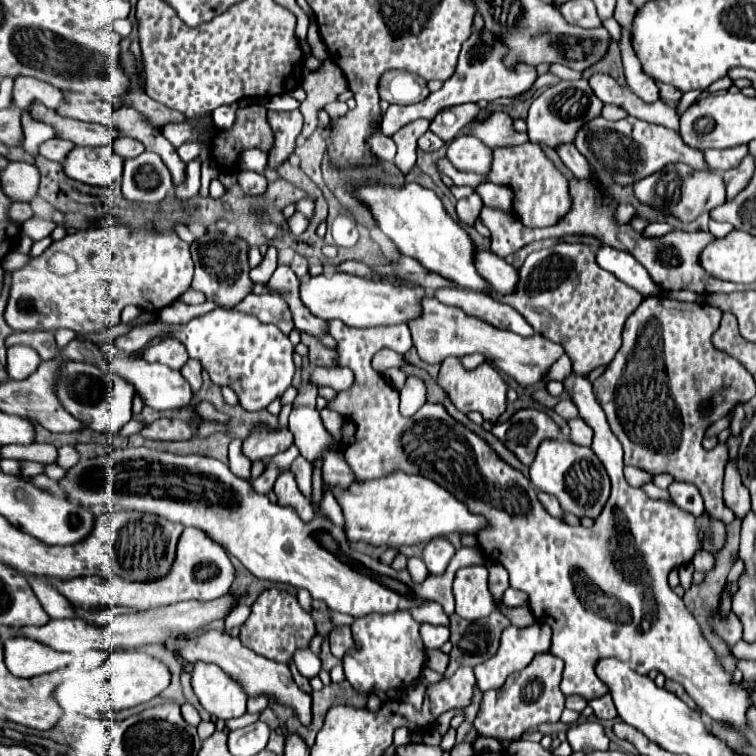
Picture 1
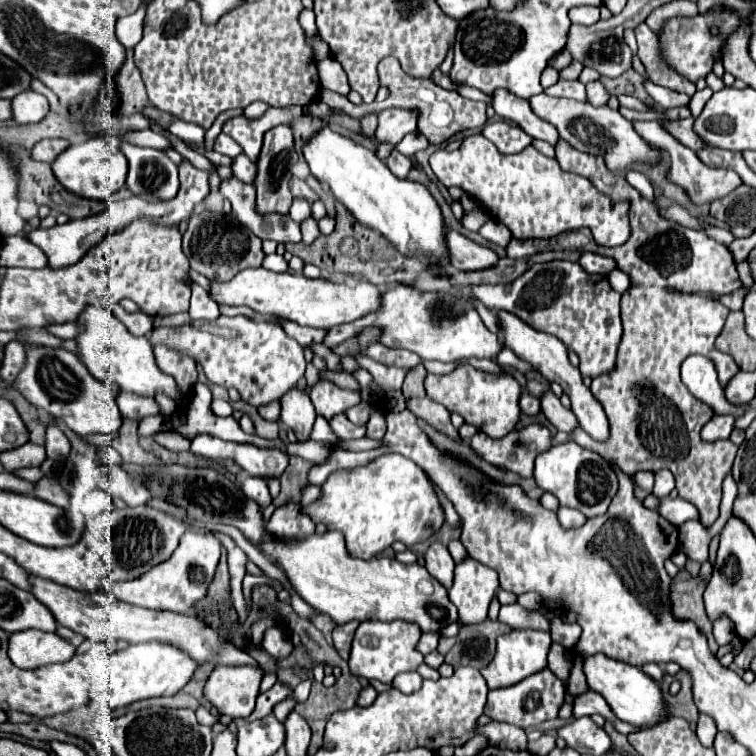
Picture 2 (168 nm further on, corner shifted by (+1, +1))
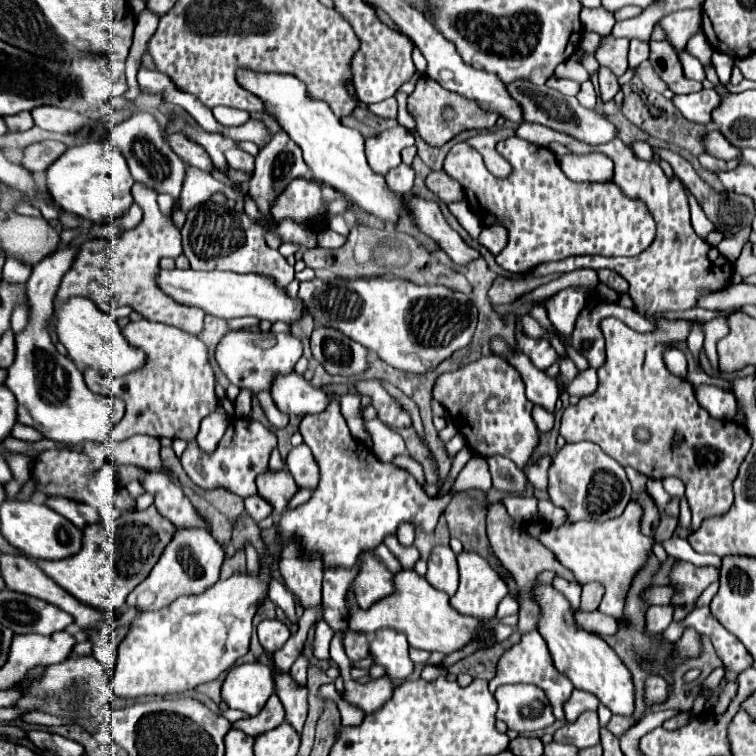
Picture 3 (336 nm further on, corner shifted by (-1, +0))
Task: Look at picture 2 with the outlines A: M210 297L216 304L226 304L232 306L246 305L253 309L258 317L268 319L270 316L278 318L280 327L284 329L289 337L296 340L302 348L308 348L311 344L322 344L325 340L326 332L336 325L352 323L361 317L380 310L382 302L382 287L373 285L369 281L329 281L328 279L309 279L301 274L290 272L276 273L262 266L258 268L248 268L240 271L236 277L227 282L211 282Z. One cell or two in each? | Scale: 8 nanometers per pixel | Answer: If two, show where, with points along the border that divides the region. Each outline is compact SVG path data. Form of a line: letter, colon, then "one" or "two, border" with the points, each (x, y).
A: two, border (278, 318), (291, 319), (299, 324), (306, 324), (326, 330)

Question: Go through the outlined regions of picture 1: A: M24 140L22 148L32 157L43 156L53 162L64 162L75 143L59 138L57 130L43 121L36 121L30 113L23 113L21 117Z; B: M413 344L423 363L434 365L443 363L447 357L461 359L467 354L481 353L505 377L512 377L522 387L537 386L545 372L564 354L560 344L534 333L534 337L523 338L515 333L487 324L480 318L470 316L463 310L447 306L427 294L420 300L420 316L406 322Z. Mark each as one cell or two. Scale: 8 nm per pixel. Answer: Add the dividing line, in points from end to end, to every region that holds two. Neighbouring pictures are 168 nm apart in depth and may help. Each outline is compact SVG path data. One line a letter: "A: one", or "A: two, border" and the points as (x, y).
A: two, border (57, 137), (45, 140), (37, 148), (38, 154)
B: one

